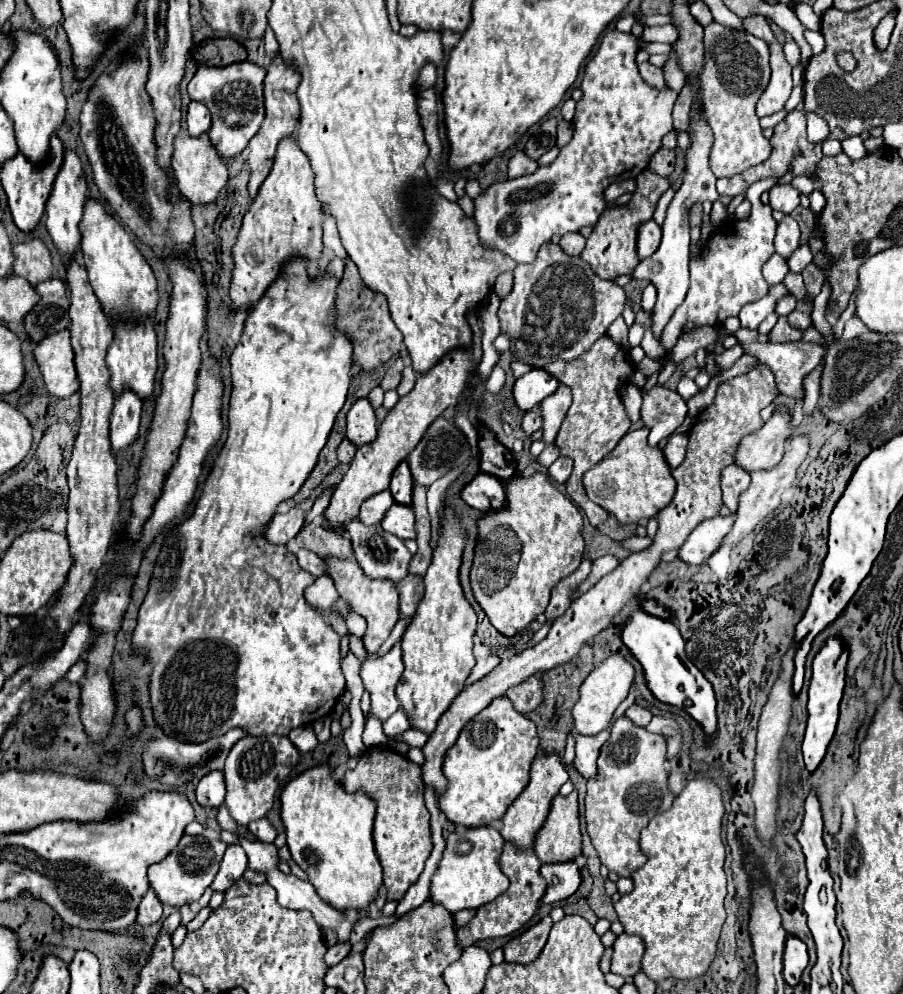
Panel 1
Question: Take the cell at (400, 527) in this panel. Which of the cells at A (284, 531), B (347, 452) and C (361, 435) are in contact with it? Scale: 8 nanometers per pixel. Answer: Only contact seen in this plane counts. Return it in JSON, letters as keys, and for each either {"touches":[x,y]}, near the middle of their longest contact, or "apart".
{"A":"apart","B":"apart","C":"apart"}

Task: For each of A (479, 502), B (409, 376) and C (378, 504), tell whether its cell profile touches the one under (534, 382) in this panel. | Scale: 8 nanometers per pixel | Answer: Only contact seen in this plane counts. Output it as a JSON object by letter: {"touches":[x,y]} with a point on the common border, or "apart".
{"A":"apart","B":"apart","C":"apart"}

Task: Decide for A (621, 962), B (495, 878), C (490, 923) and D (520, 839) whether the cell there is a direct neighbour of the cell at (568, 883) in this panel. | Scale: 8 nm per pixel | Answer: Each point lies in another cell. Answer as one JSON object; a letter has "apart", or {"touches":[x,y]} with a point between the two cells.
{"A":"apart","B":"apart","C":{"touches":[544,882]},"D":"apart"}

